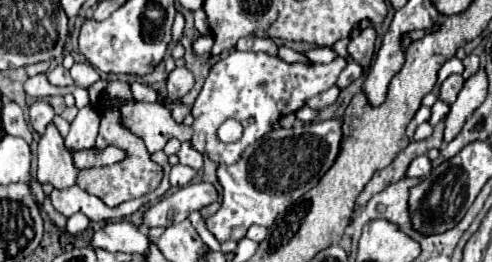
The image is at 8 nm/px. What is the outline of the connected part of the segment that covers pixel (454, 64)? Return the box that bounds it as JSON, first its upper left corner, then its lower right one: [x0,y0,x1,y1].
[436,57,464,87]

